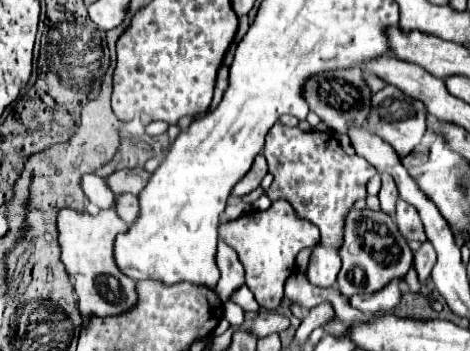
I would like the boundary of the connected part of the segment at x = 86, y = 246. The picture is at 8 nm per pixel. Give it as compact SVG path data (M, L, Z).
M63 208L57 218L61 260L71 278L75 278L75 292L79 296L79 310L89 322L93 316L107 318L129 312L137 304L135 280L125 276L113 258L113 242L119 232L127 232L129 226L113 212L101 210L97 216L87 212L75 212Z

